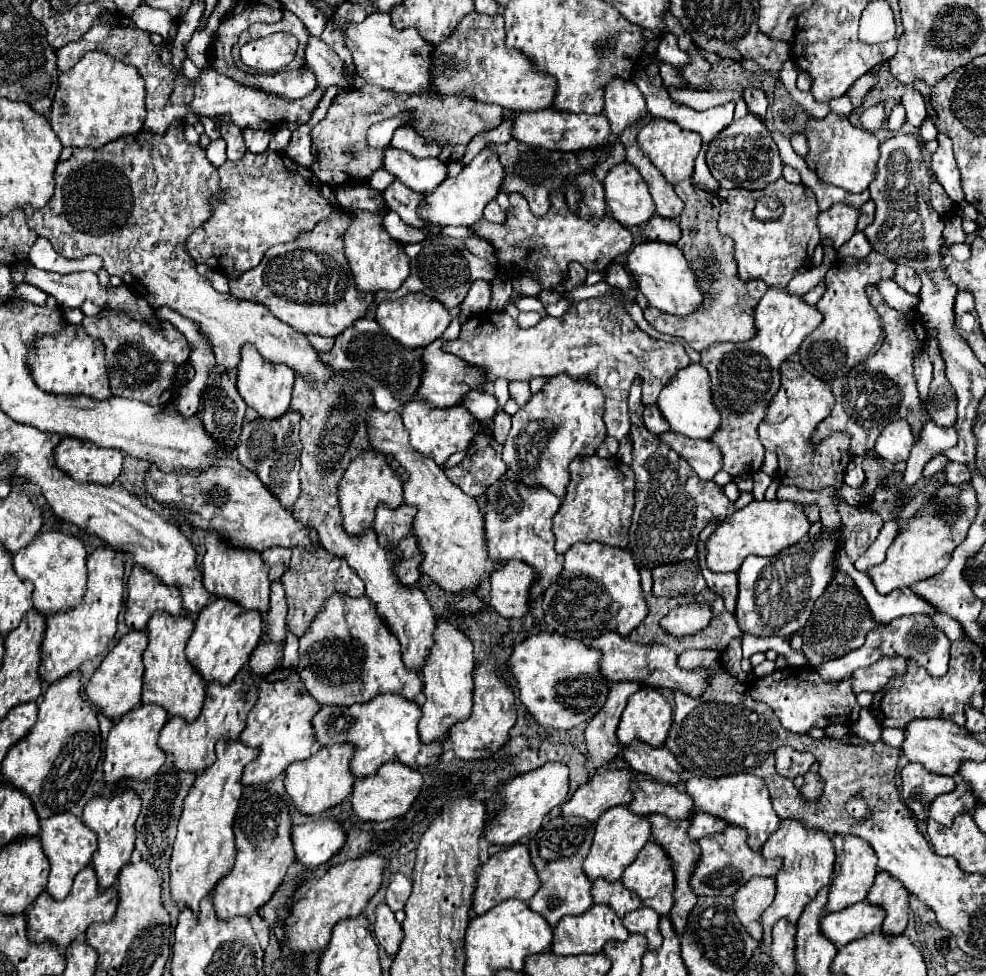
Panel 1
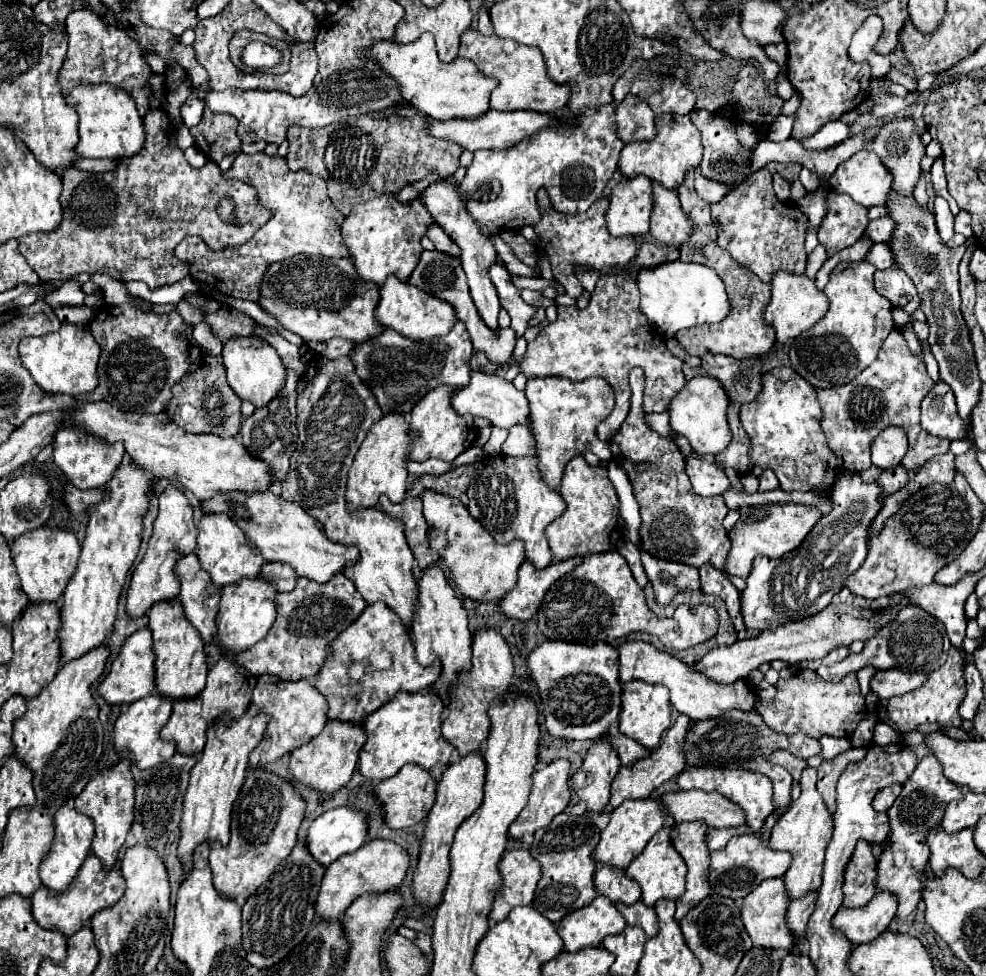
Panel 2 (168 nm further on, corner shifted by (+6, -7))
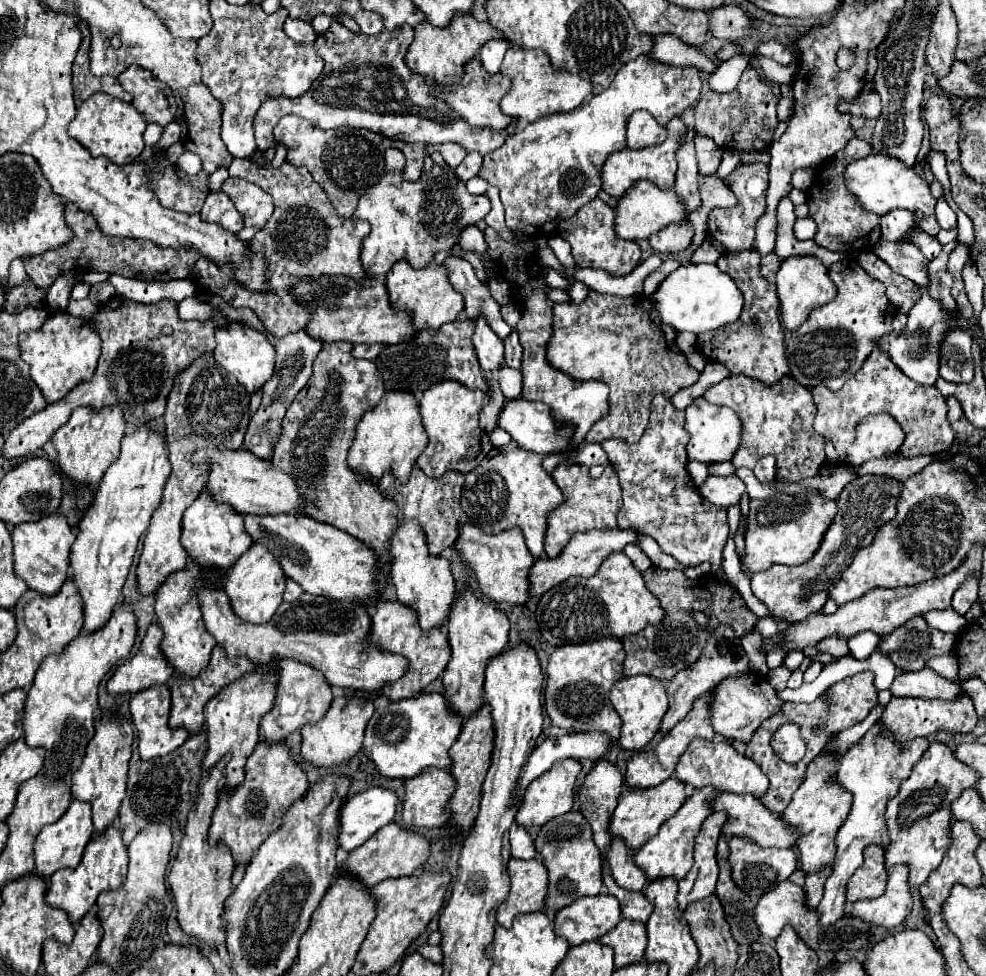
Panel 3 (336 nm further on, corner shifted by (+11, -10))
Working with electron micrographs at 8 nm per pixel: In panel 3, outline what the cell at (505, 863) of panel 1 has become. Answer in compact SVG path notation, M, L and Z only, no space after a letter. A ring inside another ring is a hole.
M510 858L508 874L512 880L512 888L508 898L498 908L498 924L504 928L512 926L514 916L530 914L544 910L548 872L546 866L538 860L518 860Z

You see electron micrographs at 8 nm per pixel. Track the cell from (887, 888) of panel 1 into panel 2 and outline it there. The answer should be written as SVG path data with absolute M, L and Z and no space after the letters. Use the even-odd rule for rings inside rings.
M931 755L919 761L917 769L911 773L911 777L905 781L901 795L895 799L893 807L889 809L889 825L891 825L891 845L883 851L877 863L877 877L875 877L875 889L877 891L889 891L897 897L897 917L907 917L917 903L921 901L921 877L919 873L925 871L929 861L929 845L927 845L927 833L933 827L939 827L943 811L949 801L961 799L961 789L947 781L943 777L943 769L939 761Z

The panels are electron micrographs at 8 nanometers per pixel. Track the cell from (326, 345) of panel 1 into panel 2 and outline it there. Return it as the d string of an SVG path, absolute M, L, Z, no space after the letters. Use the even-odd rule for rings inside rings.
M331 339L331 341L319 343L315 349L317 349L317 355L319 355L319 357L337 359L337 357L341 357L341 355L347 355L347 353L353 349L353 345L355 345L355 343L345 341L345 339Z

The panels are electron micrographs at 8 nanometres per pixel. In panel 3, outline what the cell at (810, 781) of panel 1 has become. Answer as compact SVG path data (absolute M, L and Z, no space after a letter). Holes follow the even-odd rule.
M820 752L814 762L808 764L808 776L802 782L802 786L794 792L794 798L786 812L782 814L782 820L802 828L802 838L798 840L800 850L800 870L806 874L818 872L824 866L832 864L834 860L834 832L840 828L842 820L846 820L846 812L850 812L850 792L844 792L844 788L836 780L838 770L838 756L830 752Z

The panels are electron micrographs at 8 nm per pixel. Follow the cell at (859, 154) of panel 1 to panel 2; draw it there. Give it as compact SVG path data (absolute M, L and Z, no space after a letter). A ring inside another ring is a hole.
M859 151L843 161L827 181L833 193L847 193L863 207L883 205L891 189L891 173L873 151Z

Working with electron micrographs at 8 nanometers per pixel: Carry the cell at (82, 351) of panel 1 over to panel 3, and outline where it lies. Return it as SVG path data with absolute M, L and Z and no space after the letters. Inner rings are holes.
M56 312L54 316L50 314L42 328L22 332L18 340L22 348L22 360L30 364L32 380L40 388L48 404L64 398L70 388L74 388L82 380L90 380L102 352L100 336L92 330L90 322L84 318L76 318L68 312Z

